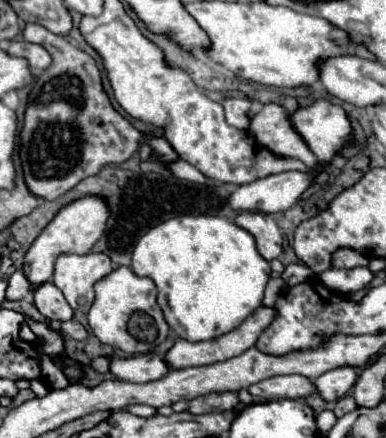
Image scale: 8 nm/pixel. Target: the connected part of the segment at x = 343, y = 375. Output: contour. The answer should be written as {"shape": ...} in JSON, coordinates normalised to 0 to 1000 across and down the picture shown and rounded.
{"shape":[[[873,838],[821,861],[816,884],[842,916],[873,916],[904,897],[920,870],[925,870],[925,852],[915,838]]]}

